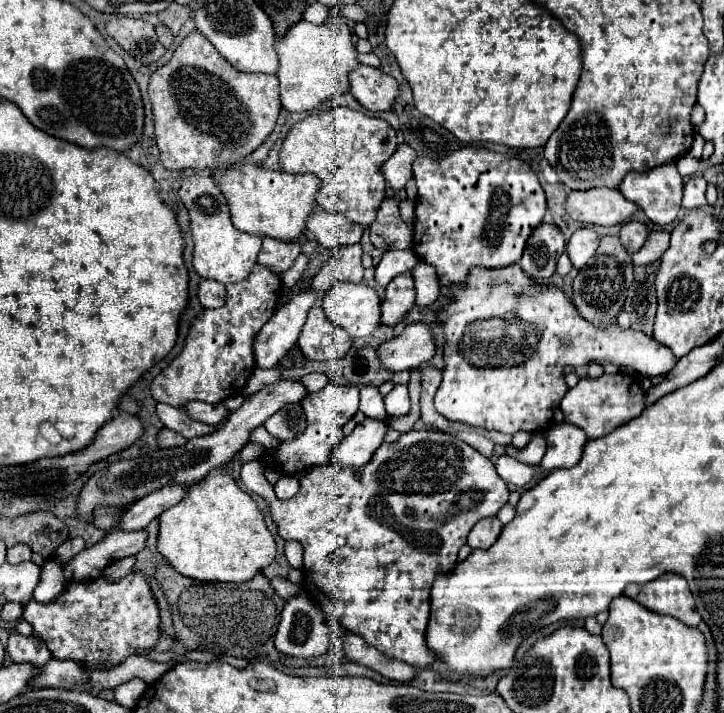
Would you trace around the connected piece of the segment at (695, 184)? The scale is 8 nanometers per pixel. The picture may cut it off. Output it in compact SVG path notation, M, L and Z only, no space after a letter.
M691 177L683 187L683 207L697 209L707 205L705 189L707 189L707 181L703 177Z

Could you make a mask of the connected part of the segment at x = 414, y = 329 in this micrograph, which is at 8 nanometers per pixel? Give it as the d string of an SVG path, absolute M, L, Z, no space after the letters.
M421 321L409 323L401 335L387 341L379 349L381 363L395 373L427 363L433 359L433 355L435 355L435 337L429 325Z

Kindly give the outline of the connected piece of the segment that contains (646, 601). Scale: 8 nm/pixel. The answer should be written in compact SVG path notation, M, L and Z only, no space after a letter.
M675 573L661 575L647 585L631 585L623 591L623 595L653 613L671 615L689 627L697 627L701 623L701 615L695 609L687 581Z

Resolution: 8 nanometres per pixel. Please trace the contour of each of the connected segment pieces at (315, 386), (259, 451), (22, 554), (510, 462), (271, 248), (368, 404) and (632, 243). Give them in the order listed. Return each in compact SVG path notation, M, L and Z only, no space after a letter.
M309 373L309 375L303 375L299 379L299 383L303 383L307 393L317 393L327 385L327 377L325 377L325 373Z
M249 442L240 452L239 457L242 463L258 460L264 453L264 446L258 443Z
M17 543L15 547L7 549L7 561L9 561L11 565L19 565L19 563L29 561L29 559L31 559L31 553L33 553L33 551L31 551L27 545Z
M503 455L497 459L495 463L497 467L497 473L499 477L505 481L505 483L513 483L517 487L523 487L531 481L533 473L535 473L535 467L529 465L529 463L523 463L511 455Z
M263 239L263 249L259 253L259 263L269 267L275 275L283 275L301 253L301 243L283 243L277 239Z
M373 385L361 387L361 407L359 409L371 419L383 421L387 417L387 411L385 411L385 405L383 405L383 397L377 391L377 387L373 387Z
M629 221L621 227L621 233L619 233L619 239L623 243L623 247L629 251L629 253L635 253L643 247L643 243L647 241L649 237L649 227L645 223L639 223L639 221Z

